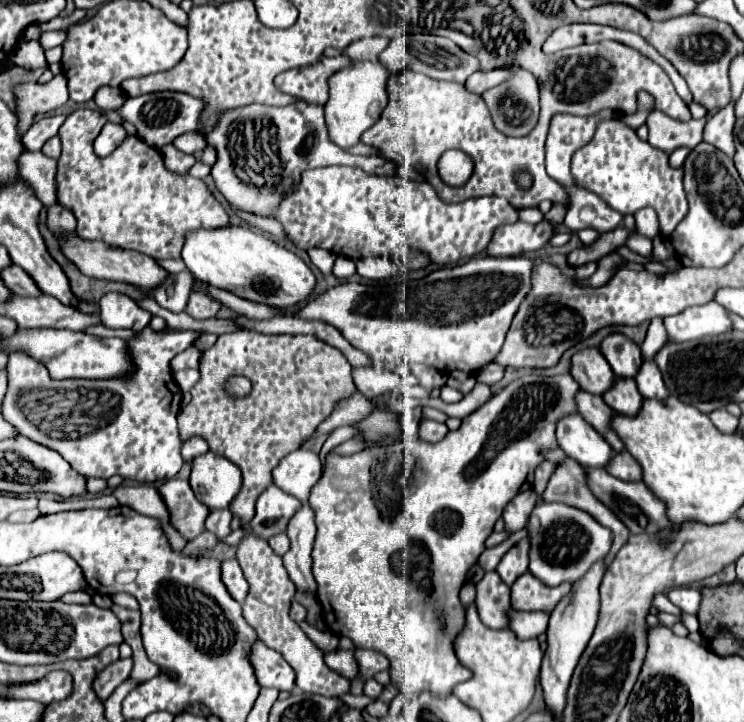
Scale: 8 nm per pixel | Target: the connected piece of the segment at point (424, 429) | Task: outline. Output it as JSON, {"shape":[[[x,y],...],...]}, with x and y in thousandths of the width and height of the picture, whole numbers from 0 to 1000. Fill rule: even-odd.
{"shape":[[[567,582],[565,587],[565,607],[570,612],[591,612],[602,601],[602,590],[583,584],[583,582]]]}

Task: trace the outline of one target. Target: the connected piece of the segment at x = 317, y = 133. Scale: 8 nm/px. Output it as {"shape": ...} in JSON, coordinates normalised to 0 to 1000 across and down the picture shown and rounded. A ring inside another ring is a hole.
{"shape":[[[409,139],[382,150],[336,144],[312,155],[301,155],[301,161],[296,161],[296,172],[285,183],[274,183],[274,188],[280,199],[290,202],[293,211],[293,224],[282,238],[290,260],[312,285],[358,302],[371,296],[371,285],[390,266],[395,266],[395,260],[403,255],[406,238],[417,233],[465,227],[487,233],[500,244],[530,244],[535,238],[532,224],[511,216],[473,216],[444,197],[435,172],[435,150],[409,144]]]}

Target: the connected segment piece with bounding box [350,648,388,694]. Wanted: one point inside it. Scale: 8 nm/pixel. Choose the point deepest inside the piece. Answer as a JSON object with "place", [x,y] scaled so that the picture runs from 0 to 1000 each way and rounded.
{"place":[496,917]}

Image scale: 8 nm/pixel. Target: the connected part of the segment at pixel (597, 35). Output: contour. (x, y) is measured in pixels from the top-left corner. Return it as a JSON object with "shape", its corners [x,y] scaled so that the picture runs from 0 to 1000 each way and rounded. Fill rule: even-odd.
{"shape":[[[801,33],[753,36],[731,58],[728,69],[734,75],[745,75],[745,72],[766,66],[766,64],[780,64],[780,61],[793,61],[793,58],[806,58],[806,55],[828,55],[828,58],[844,61],[844,64],[866,72],[868,78],[874,78],[874,72],[868,69],[871,61],[868,61],[868,55],[860,47],[852,47],[852,44],[836,42],[836,39],[823,39],[823,36],[801,36]]]}

